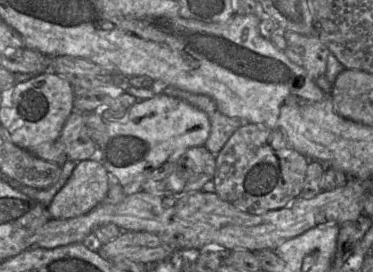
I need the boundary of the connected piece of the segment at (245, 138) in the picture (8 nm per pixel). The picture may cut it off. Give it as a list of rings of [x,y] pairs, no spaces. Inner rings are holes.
[[[245,123],[215,155],[215,161],[214,192],[241,212],[260,214],[283,208],[300,196],[310,160],[291,148],[279,131]]]

